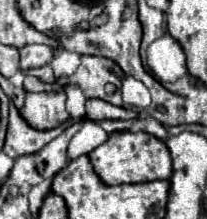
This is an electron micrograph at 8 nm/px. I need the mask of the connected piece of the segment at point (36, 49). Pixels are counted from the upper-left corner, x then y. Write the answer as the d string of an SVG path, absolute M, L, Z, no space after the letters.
M27 45L21 49L21 69L43 67L53 59L53 49L47 45Z

